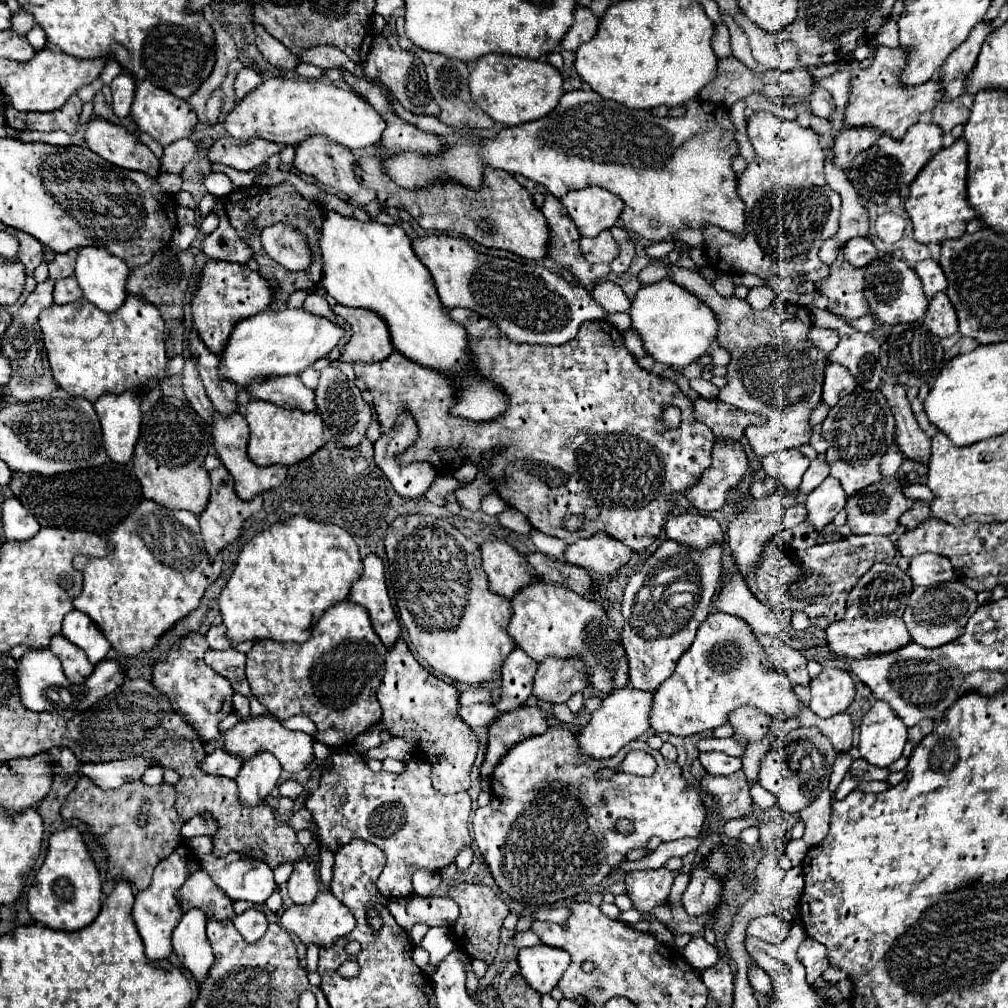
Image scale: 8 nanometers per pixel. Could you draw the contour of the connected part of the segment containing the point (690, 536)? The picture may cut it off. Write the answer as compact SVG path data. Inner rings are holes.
M683 513L671 517L665 525L665 533L669 539L679 541L679 545L689 549L707 549L711 545L723 543L721 525L715 519L703 517L699 513Z

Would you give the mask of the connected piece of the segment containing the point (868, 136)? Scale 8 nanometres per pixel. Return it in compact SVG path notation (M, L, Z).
M859 127L859 129L841 129L837 139L835 139L835 147L833 147L833 163L849 173L853 157L869 147L873 147L877 143L877 139L881 137L879 131L869 129L869 127Z

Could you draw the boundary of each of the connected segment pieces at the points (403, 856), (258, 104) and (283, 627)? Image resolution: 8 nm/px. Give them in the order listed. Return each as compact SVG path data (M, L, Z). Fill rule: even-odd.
M355 751L333 753L331 765L323 769L319 787L307 797L305 807L319 825L319 841L331 851L359 837L371 841L385 853L387 863L377 887L387 899L409 897L413 891L411 875L417 869L439 871L455 861L457 853L471 843L469 793L435 793L431 785L431 765L417 759L407 763L403 775L395 775L385 771L373 773ZM333 765L343 765L343 771L339 771L339 775L329 773Z
M275 77L239 101L223 121L223 127L237 139L259 137L283 145L297 145L311 135L323 135L347 149L365 149L381 141L385 121L363 97L349 89L319 79Z
M291 517L271 529L255 535L239 553L233 575L219 597L219 611L223 625L227 627L227 639L233 643L243 641L305 641L319 621L319 617L339 601L345 601L351 591L351 583L363 573L359 547L347 531L331 523L315 523L307 517Z

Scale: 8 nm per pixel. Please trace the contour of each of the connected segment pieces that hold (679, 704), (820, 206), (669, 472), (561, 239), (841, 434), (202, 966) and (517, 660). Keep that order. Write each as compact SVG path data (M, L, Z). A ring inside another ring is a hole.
M719 611L709 613L709 617L699 625L693 645L679 659L675 673L655 691L649 725L655 733L667 731L687 737L727 723L729 711L741 705L757 707L771 717L777 717L779 713L785 713L787 717L797 715L801 727L821 729L839 753L847 753L853 745L853 723L849 713L819 719L809 707L799 703L789 679L771 667L765 649L743 619Z
M753 113L747 119L747 137L755 149L755 159L737 177L737 193L745 203L745 237L733 237L731 233L713 225L704 227L703 247L709 265L719 271L737 269L741 273L751 273L763 279L769 275L787 277L791 273L801 273L811 283L823 281L827 277L829 265L825 265L817 253L823 241L831 239L839 229L841 197L825 181L825 151L819 145L819 135L811 127L801 127L797 121L783 121L773 113Z
M451 309L449 315L467 329L477 373L503 387L511 405L497 421L465 421L449 413L455 403L455 387L451 387L451 379L447 375L425 369L405 359L401 353L393 353L385 361L371 365L355 363L355 375L365 381L369 393L373 395L373 405L383 433L391 431L401 409L409 409L417 421L417 443L407 449L399 461L429 461L439 473L451 473L465 463L479 465L483 451L493 449L495 445L503 447L497 457L493 457L489 475L499 497L509 507L521 511L535 529L559 537L567 545L575 543L579 537L583 539L607 533L633 551L645 551L659 537L665 517L675 507L671 495L683 495L711 465L715 435L693 417L693 401L681 393L675 381L641 369L623 345L621 331L609 321L585 321L577 337L565 345L525 345L509 341L497 325L493 325L493 321L477 315L475 311ZM669 405L681 411L681 425L677 429L669 429L661 421L661 413ZM589 507L597 507L599 517L593 521L585 519L581 531L569 533L561 527L563 517L585 513Z
M547 195L541 211L549 221L549 239L551 239L549 257L557 261L561 267L569 269L585 289L591 289L599 279L603 279L611 271L611 267L607 263L599 265L587 263L579 247L581 235L575 223L571 223L571 217L567 215L563 203L557 197Z
M859 387L855 389L855 393L847 395L845 401L839 401L835 407L831 407L827 419L823 421L821 437L837 449L837 461L827 463L831 465L831 475L841 481L847 497L859 493L863 487L869 487L871 483L883 481L879 463L887 453L889 445L893 443L893 431L895 419L881 391L871 393Z
M195 909L187 911L173 931L173 951L183 967L193 973L197 985L203 985L203 979L207 979L207 971L213 963L213 951L205 937L205 923L205 913Z
M515 647L505 663L503 663L503 687L501 697L495 703L499 713L513 711L521 703L525 703L533 693L533 675L537 671L537 663L521 649Z

